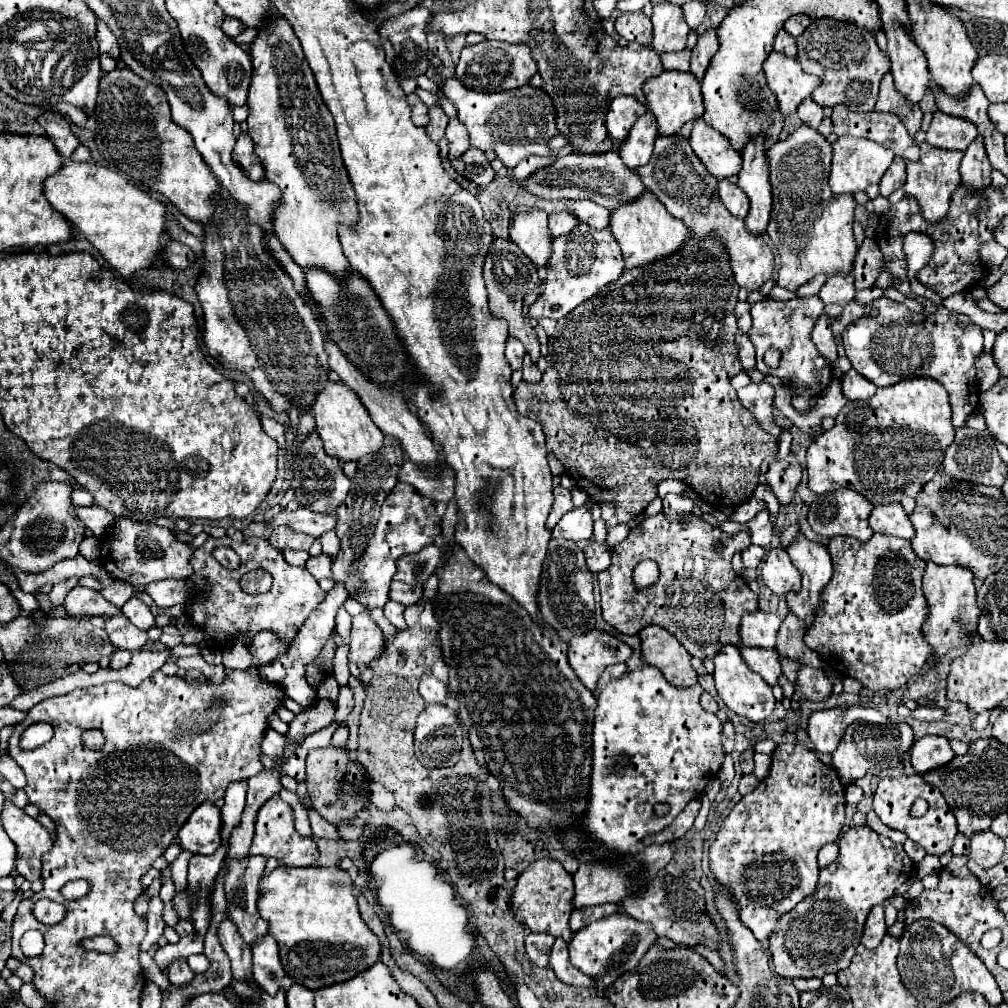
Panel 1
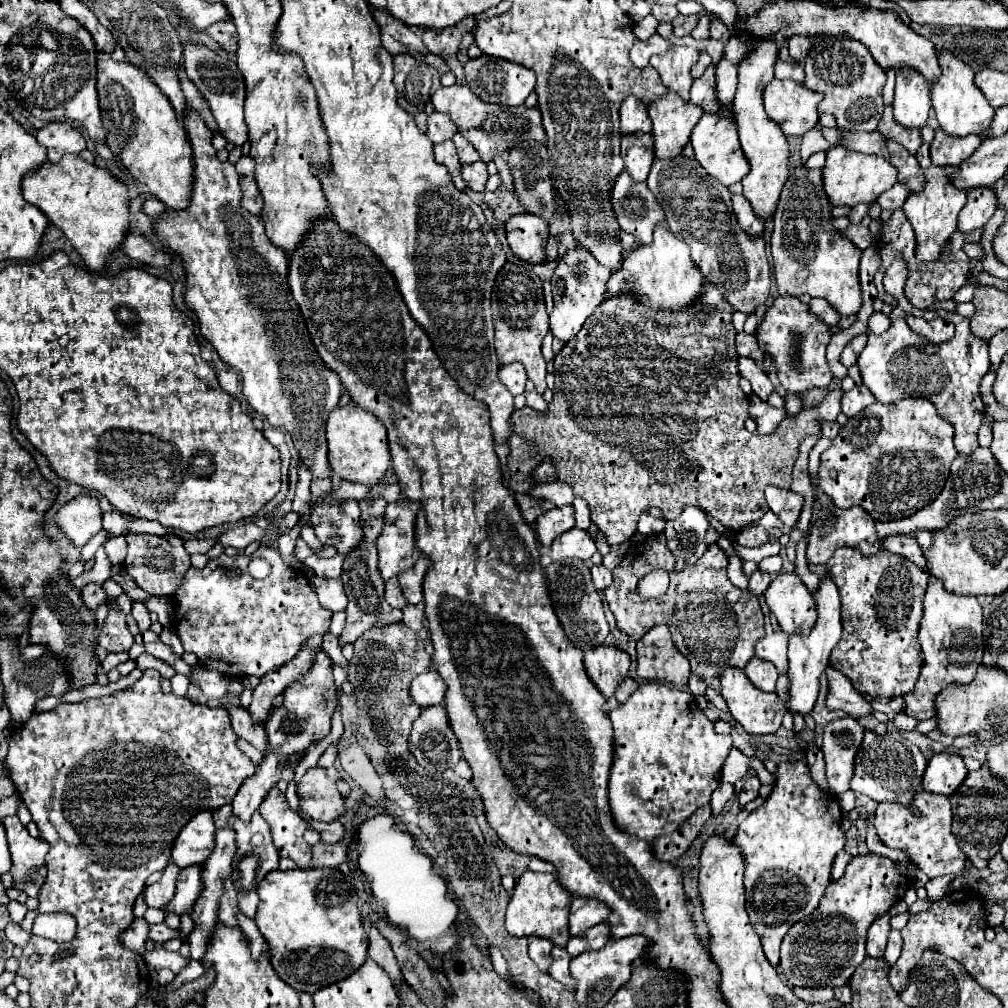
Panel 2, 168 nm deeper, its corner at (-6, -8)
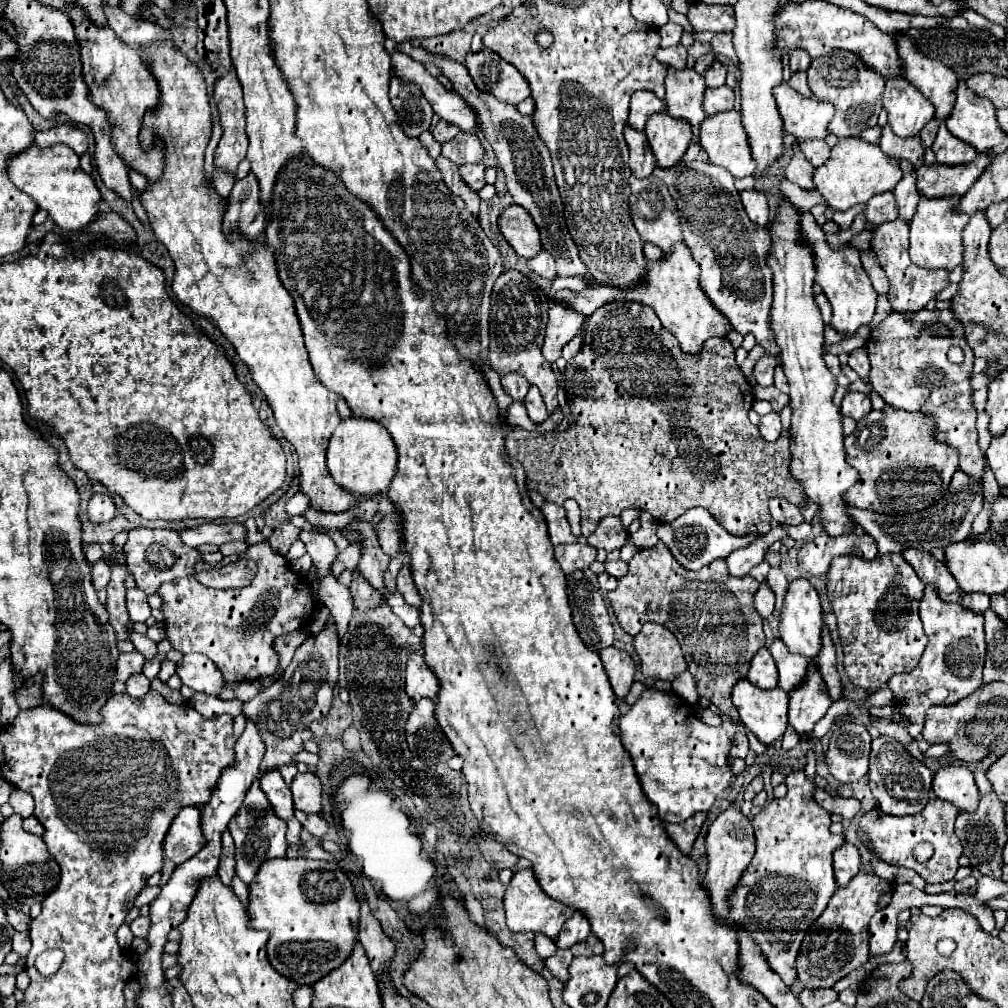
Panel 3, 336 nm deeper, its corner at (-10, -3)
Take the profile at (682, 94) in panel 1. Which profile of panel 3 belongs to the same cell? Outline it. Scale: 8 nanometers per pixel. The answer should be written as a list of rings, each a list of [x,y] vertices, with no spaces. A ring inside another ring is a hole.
[[[666,111],[652,115],[646,123],[644,133],[658,167],[664,169],[676,165],[692,143],[692,125],[688,125],[684,119],[666,115]]]

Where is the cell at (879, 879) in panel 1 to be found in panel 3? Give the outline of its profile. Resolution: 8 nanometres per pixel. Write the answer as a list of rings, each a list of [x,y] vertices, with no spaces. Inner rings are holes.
[[[860,871],[850,879],[846,887],[838,887],[828,907],[816,919],[802,939],[800,953],[796,957],[798,981],[808,989],[832,987],[838,979],[850,971],[862,967],[868,959],[868,923],[870,917],[890,903],[894,885],[888,879],[878,877],[872,871]]]

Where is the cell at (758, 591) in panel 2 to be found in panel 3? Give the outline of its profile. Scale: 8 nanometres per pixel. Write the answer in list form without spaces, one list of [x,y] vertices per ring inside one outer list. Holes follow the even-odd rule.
[[[762,581],[760,587],[758,587],[758,591],[756,591],[756,595],[754,595],[754,607],[756,607],[756,611],[758,611],[764,619],[772,615],[772,611],[774,611],[774,601],[776,601],[774,591],[770,589],[768,581]]]

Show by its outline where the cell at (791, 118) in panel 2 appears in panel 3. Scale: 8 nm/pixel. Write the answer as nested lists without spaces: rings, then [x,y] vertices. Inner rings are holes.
[[[790,85],[774,87],[774,99],[784,121],[784,131],[796,139],[824,139],[828,123],[834,115],[832,103],[804,97]]]

